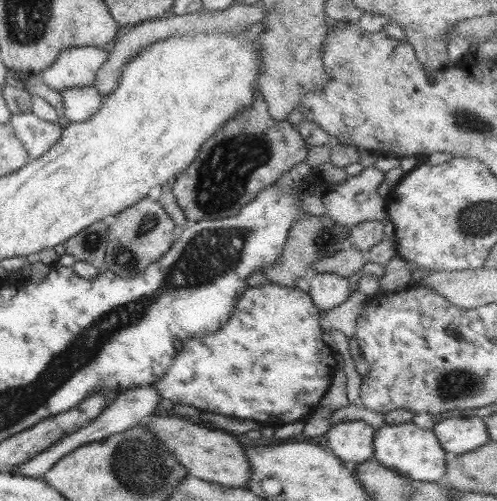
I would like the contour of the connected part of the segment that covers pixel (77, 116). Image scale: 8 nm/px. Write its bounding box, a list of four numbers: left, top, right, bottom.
[60,86,102,123]

